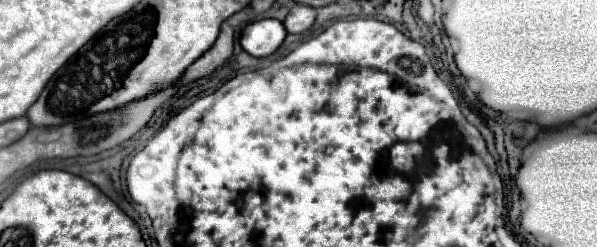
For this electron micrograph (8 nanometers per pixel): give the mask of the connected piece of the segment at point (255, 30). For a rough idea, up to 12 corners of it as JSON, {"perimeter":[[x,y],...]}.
{"perimeter":[[267,18],[245,26],[239,42],[255,58],[283,44],[283,22]]}

